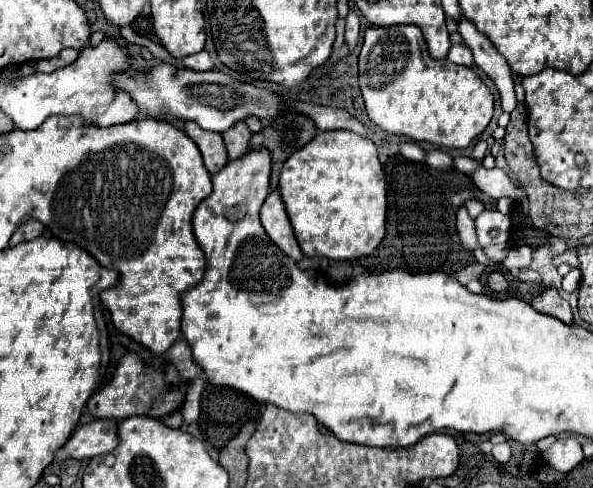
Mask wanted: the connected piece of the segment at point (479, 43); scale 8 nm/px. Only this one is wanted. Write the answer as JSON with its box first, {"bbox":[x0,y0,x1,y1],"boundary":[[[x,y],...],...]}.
{"bbox":[459,17,517,113],"boundary":[[[461,17],[461,21],[459,21],[459,33],[465,39],[465,45],[471,47],[475,65],[483,73],[487,73],[491,77],[491,81],[495,83],[495,87],[501,95],[503,113],[513,113],[517,107],[517,99],[515,99],[515,91],[513,91],[513,77],[511,77],[513,73],[511,73],[507,61],[503,61],[503,57],[495,51],[491,41],[487,41],[487,37],[483,33],[479,33],[473,27],[473,23],[469,23],[465,17]]]}

